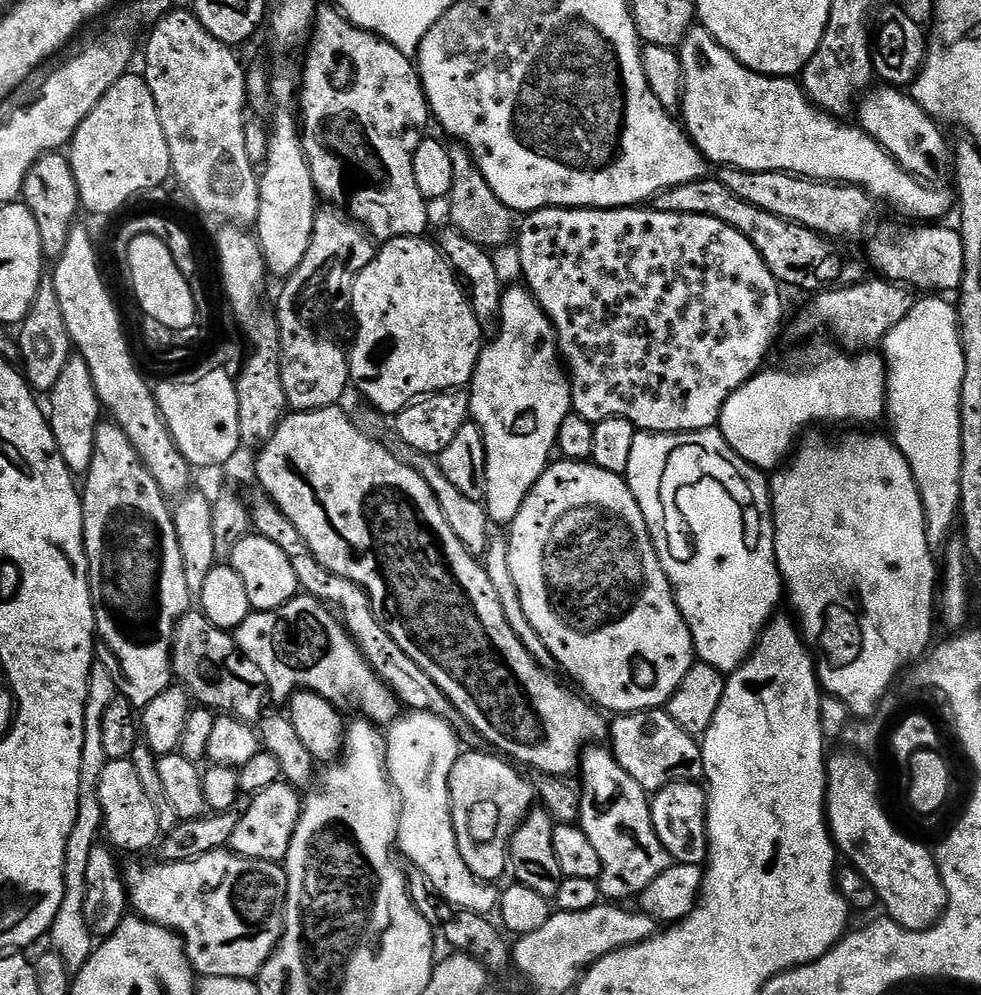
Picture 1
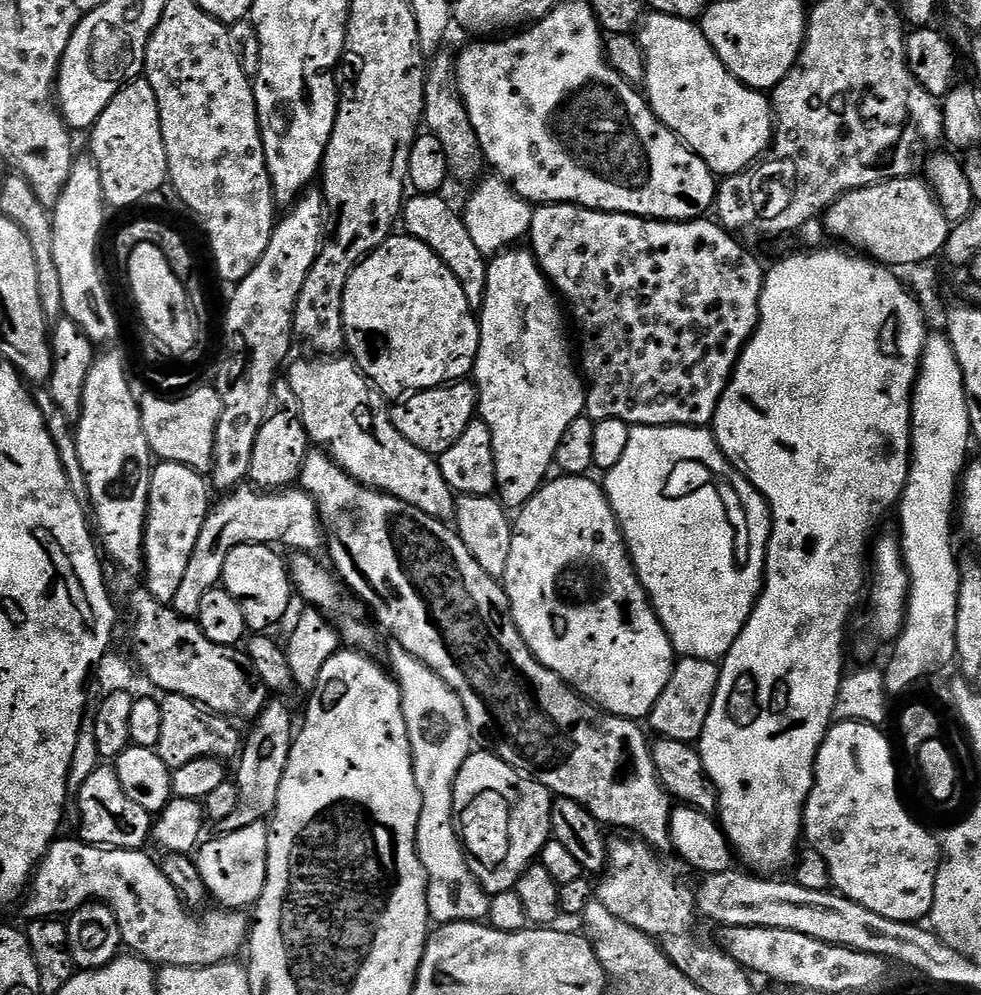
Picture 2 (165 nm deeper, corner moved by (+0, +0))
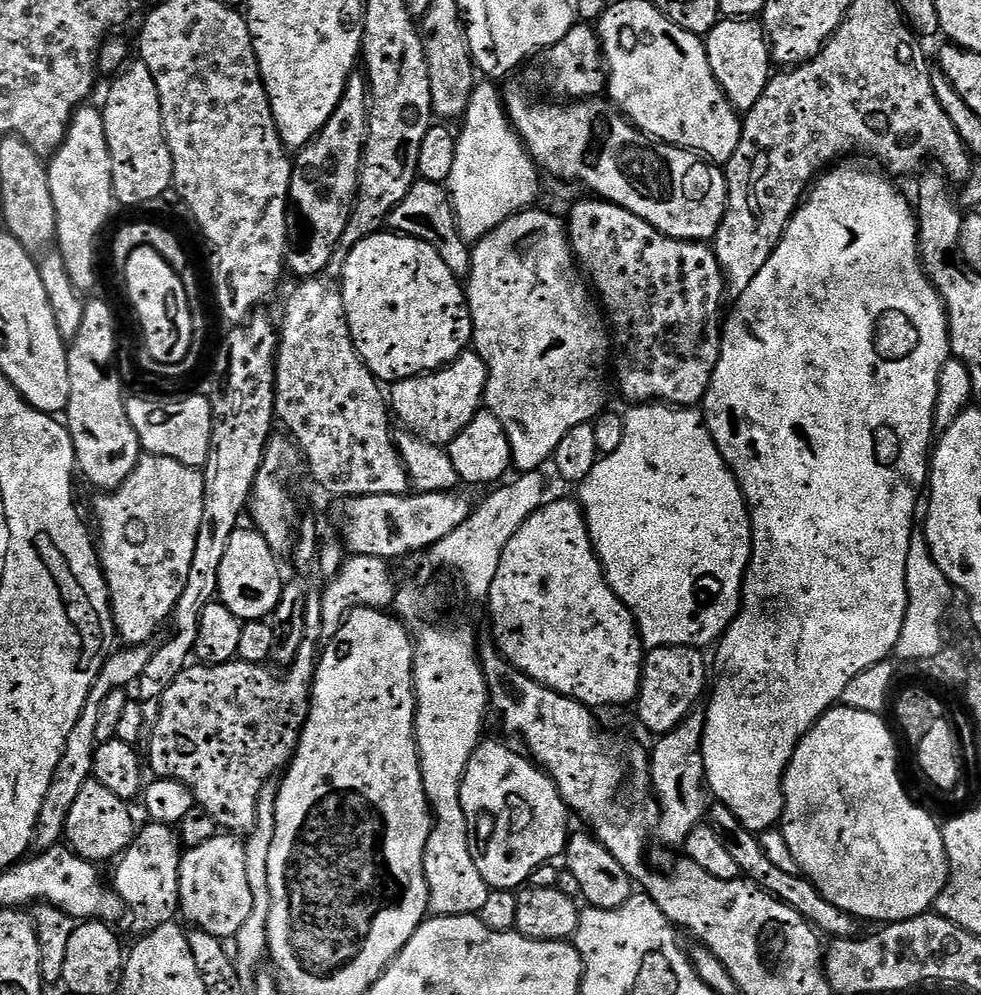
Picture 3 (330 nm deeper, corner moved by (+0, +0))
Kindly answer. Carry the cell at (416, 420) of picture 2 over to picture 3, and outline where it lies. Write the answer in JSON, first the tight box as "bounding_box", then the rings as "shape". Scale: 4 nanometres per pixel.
{"bounding_box":[390,350,488,446],"shape":[[[466,350],[453,364],[436,372],[395,381],[391,388],[390,408],[395,419],[400,419],[412,435],[447,446],[481,411],[488,390],[488,367],[474,350]]]}

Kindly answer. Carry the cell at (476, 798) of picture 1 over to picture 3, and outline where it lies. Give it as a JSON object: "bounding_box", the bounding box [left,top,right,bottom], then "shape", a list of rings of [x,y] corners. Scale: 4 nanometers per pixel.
{"bounding_box":[460,739,570,889],"shape":[[[485,739],[466,766],[460,797],[469,833],[474,837],[474,866],[489,889],[519,889],[531,881],[538,866],[565,855],[570,837],[568,807],[548,773],[527,755],[519,756],[514,749]]]}

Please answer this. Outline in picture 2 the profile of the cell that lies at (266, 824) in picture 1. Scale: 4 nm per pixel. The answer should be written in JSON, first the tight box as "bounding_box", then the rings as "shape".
{"bounding_box":[194,823,269,910],"shape":[[[267,823],[242,826],[242,830],[217,835],[217,840],[205,839],[199,845],[194,856],[198,874],[202,874],[209,897],[216,899],[221,909],[248,910],[260,901],[268,873],[269,831]]]}

